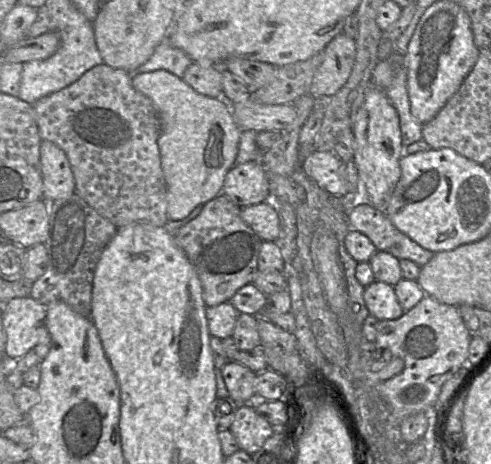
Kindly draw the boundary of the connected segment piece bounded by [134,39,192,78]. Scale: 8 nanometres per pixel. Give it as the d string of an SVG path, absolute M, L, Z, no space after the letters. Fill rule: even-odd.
M166 39L157 45L150 59L139 66L134 73L165 70L182 78L191 62L191 59L183 50L174 47Z

